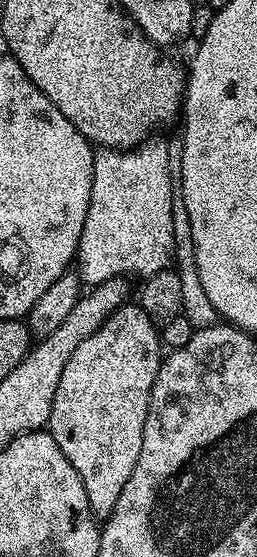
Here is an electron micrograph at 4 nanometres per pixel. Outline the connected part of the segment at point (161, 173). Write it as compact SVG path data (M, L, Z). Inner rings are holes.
M154 142L129 149L102 149L94 156L92 197L76 256L76 271L83 284L122 276L147 277L174 263L172 180L168 178L171 148Z

